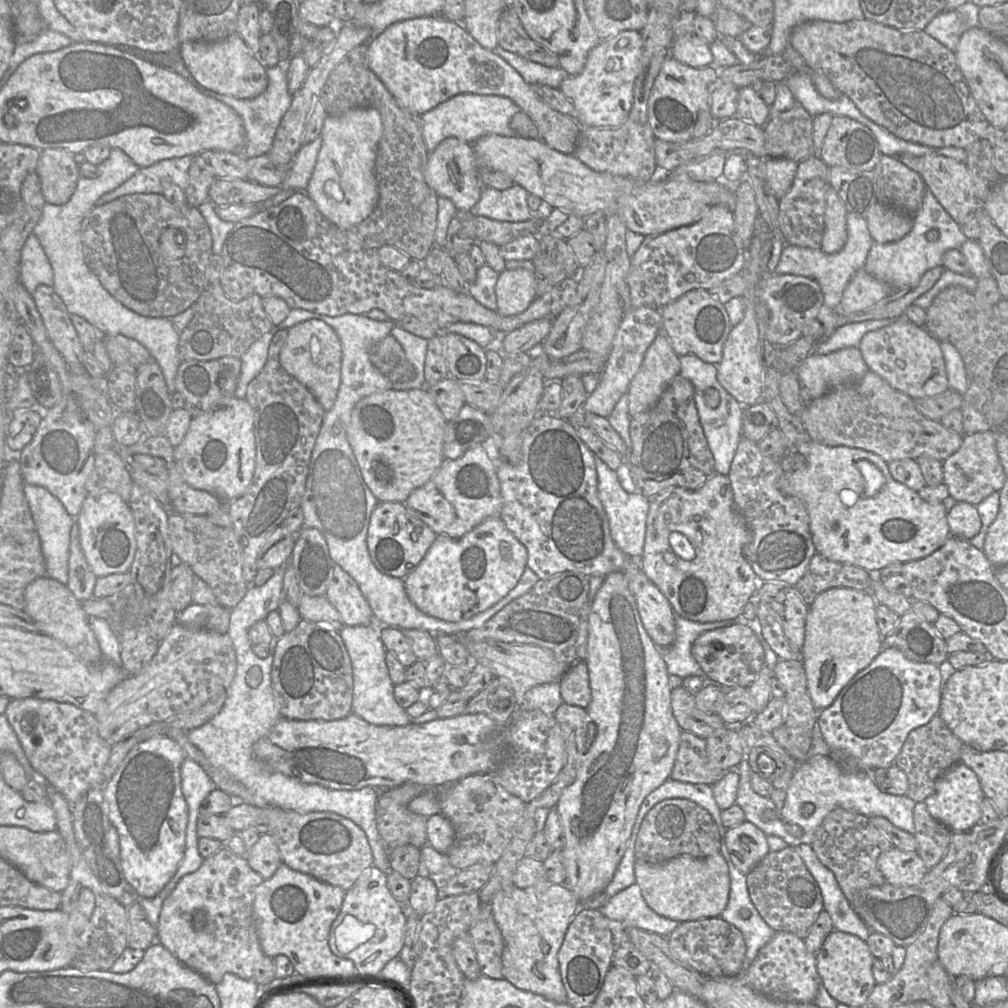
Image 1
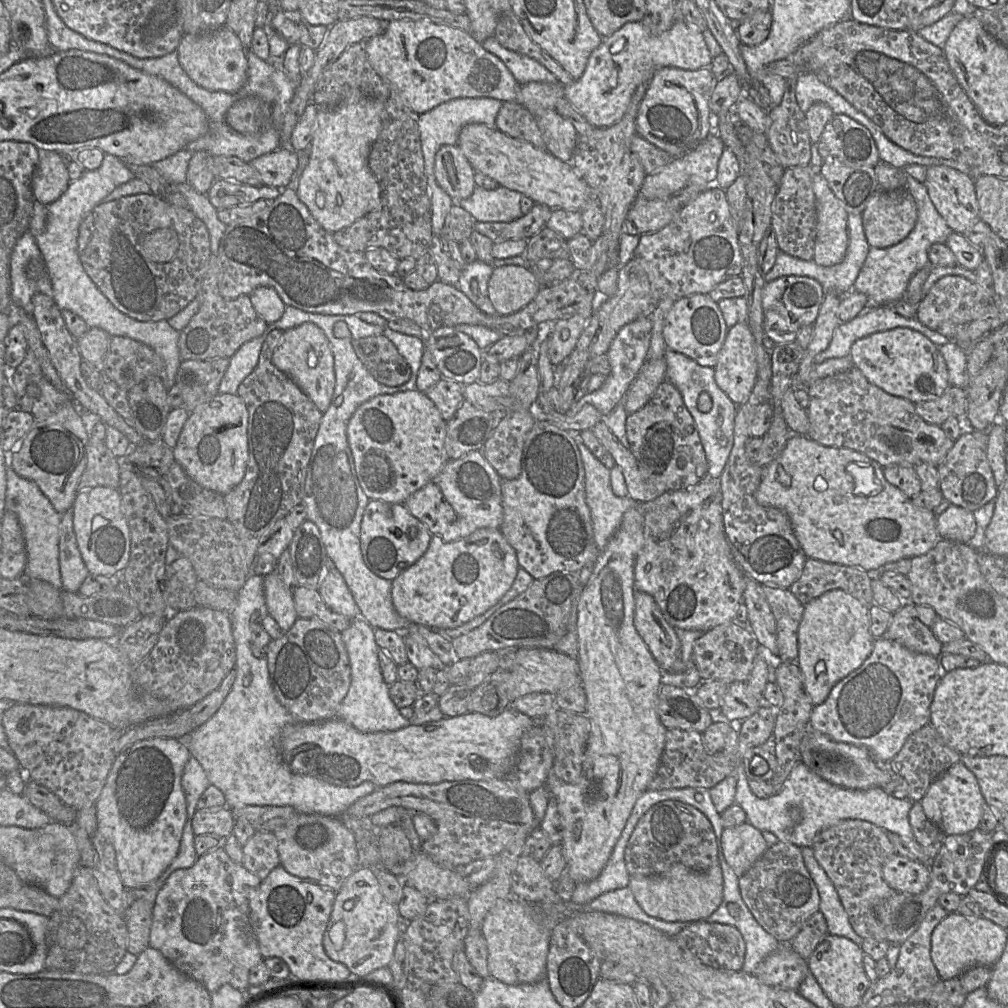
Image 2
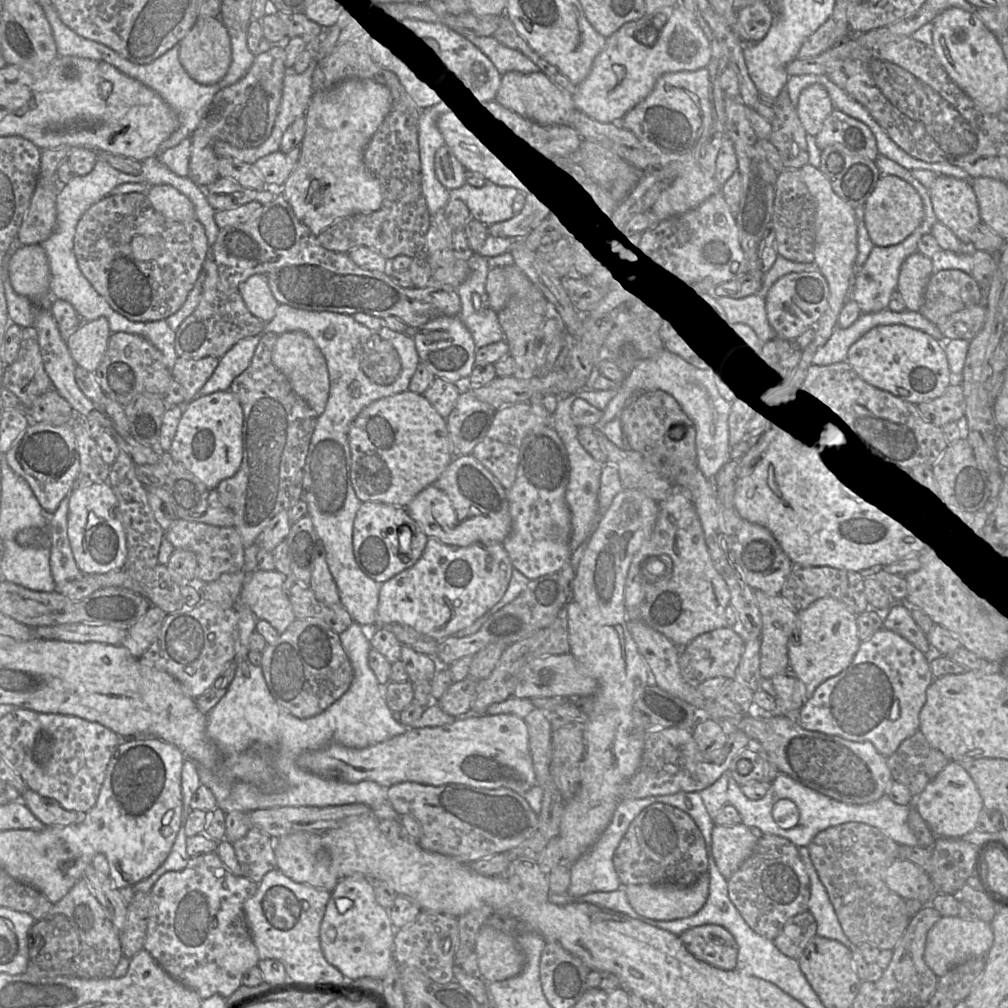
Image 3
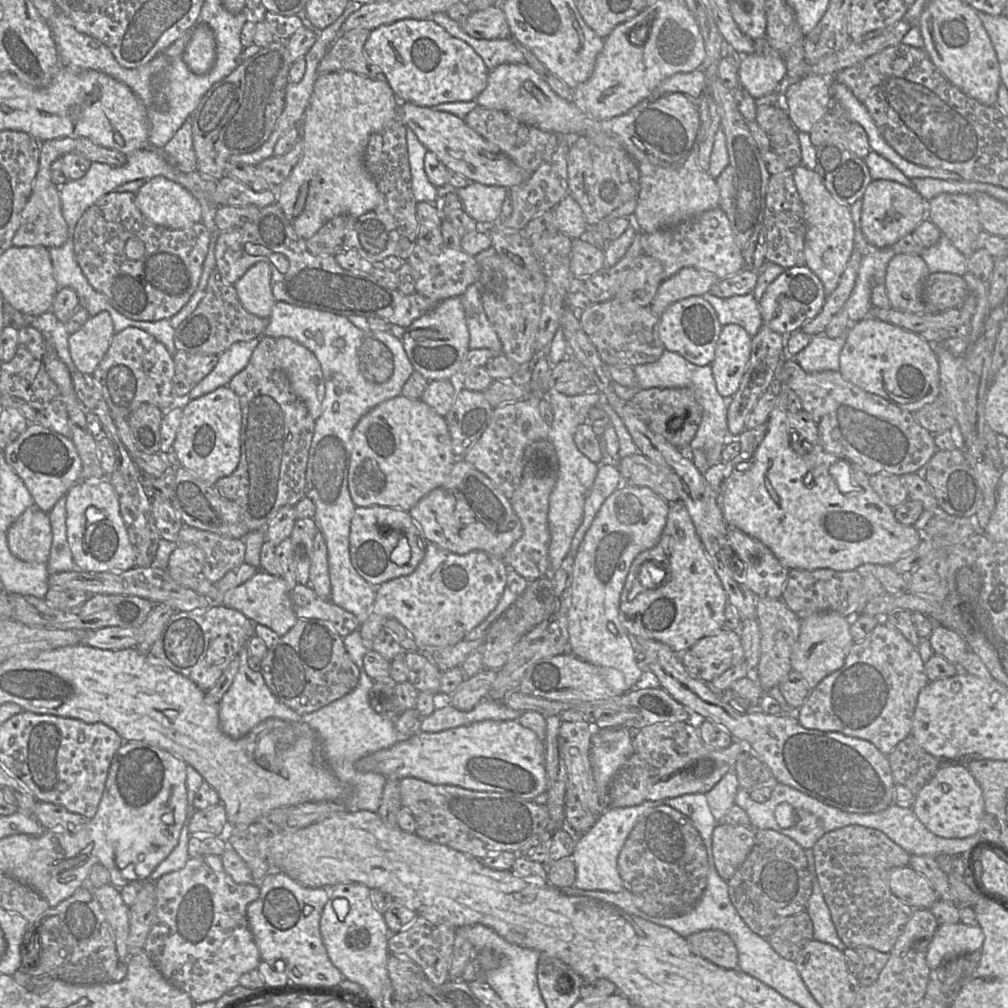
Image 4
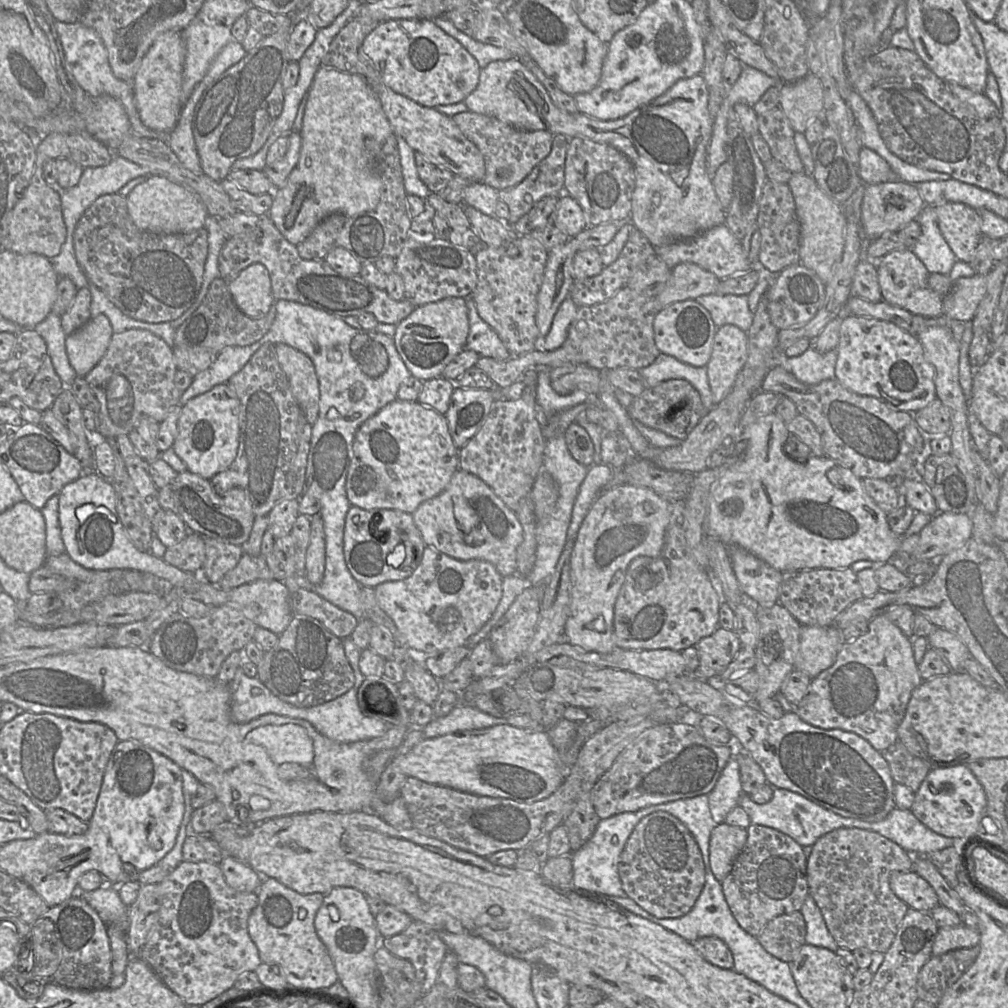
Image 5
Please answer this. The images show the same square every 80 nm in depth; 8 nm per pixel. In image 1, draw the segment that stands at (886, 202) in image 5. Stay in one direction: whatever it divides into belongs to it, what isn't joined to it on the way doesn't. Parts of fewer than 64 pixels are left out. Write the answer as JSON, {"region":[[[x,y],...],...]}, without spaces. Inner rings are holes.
{"region":[[[877,202],[870,208],[865,220],[873,242],[885,244],[906,236],[913,227],[914,215]]]}

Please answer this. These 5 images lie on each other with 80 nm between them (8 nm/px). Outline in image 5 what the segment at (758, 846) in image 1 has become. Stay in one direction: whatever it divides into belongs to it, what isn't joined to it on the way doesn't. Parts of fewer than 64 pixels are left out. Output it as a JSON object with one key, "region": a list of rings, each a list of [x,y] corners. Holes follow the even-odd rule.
{"region":[[[725,823],[714,827],[710,836],[710,868],[719,882],[730,873],[733,863],[747,841],[747,829]]]}

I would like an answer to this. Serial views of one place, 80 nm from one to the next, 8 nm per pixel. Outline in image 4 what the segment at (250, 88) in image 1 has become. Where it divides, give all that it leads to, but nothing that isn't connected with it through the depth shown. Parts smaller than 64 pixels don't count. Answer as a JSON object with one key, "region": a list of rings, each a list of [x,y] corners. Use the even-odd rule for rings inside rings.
{"region":[[[198,22],[192,29],[190,41],[185,47],[183,60],[197,75],[210,72],[216,58],[216,40],[211,27]]]}

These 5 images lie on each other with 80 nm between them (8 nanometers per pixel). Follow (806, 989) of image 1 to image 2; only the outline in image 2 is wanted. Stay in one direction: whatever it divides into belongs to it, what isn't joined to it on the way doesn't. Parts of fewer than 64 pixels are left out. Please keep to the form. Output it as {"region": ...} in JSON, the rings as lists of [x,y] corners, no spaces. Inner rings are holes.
{"region":[[[782,944],[758,965],[753,975],[767,986],[797,991],[808,973],[811,972],[809,971],[807,959],[802,958],[789,944]]]}

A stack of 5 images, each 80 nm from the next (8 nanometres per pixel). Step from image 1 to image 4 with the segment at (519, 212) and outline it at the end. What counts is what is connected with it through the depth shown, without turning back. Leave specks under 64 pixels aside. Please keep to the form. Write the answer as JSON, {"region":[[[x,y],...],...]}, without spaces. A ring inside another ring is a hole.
{"region":[[[472,182],[463,188],[445,184],[438,187],[437,191],[438,198],[451,192],[456,193],[463,203],[465,213],[478,224],[496,224],[501,221],[502,204],[508,197],[509,188]]]}

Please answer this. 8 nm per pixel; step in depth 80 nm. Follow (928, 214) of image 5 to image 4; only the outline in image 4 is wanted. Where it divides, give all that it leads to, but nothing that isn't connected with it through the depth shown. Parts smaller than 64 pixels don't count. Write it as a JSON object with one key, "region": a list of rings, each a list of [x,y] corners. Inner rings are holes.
{"region":[[[943,234],[936,244],[924,248],[920,256],[926,262],[930,273],[948,272],[963,276],[968,272],[968,258]]]}

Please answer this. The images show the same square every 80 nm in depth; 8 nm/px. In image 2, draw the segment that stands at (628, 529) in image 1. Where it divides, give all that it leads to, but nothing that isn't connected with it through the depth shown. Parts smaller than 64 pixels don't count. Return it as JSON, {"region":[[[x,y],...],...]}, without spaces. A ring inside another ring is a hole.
{"region":[[[567,430],[576,442],[580,451],[581,459],[585,470],[585,495],[586,502],[590,508],[591,520],[593,523],[594,541],[597,547],[602,550],[615,534],[620,526],[624,513],[638,505],[639,503],[633,500],[629,495],[625,497],[616,496],[610,483],[610,469],[607,468],[585,445],[580,432],[575,430]]]}

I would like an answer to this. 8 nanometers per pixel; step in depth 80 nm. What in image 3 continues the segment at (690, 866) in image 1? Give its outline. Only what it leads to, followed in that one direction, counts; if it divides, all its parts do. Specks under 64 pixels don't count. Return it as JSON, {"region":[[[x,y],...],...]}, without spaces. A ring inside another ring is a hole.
{"region":[[[709,873],[702,874],[698,880],[687,887],[669,883],[639,884],[622,887],[626,891],[629,903],[640,915],[661,921],[687,918],[697,913],[706,903],[709,896]]]}

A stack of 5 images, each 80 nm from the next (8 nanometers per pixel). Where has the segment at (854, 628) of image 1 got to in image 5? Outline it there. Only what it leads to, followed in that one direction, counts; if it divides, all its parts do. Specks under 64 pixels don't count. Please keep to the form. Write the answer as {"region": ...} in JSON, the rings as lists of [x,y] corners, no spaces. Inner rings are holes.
{"region":[[[833,624],[827,626],[801,625],[799,650],[794,667],[811,679],[832,666],[845,643],[843,629]]]}

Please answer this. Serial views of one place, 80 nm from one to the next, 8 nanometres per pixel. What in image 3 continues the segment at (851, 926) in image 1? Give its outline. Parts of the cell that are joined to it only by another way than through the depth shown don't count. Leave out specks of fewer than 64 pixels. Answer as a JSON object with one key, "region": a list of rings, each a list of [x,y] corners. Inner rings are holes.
{"region":[[[798,847],[800,856],[805,864],[810,879],[809,912],[817,922],[817,936],[836,940],[851,951],[859,949],[844,934],[839,923],[834,907],[829,899],[827,890],[813,865],[810,852],[807,847]]]}

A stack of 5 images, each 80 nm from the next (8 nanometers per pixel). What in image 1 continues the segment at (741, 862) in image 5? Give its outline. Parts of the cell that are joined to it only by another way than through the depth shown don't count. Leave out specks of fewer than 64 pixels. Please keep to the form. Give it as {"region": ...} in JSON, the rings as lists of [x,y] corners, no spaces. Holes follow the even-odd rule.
{"region":[[[796,847],[770,851],[747,875],[750,899],[760,916],[775,932],[789,932],[805,939],[824,910],[818,883],[807,869]]]}

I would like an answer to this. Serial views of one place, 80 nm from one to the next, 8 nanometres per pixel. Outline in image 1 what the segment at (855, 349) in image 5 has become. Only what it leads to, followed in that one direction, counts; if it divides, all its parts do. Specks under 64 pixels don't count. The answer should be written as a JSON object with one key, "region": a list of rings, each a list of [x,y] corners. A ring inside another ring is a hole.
{"region":[[[905,317],[866,333],[858,348],[869,371],[912,399],[933,397],[949,388],[940,342],[925,327],[919,327]]]}

